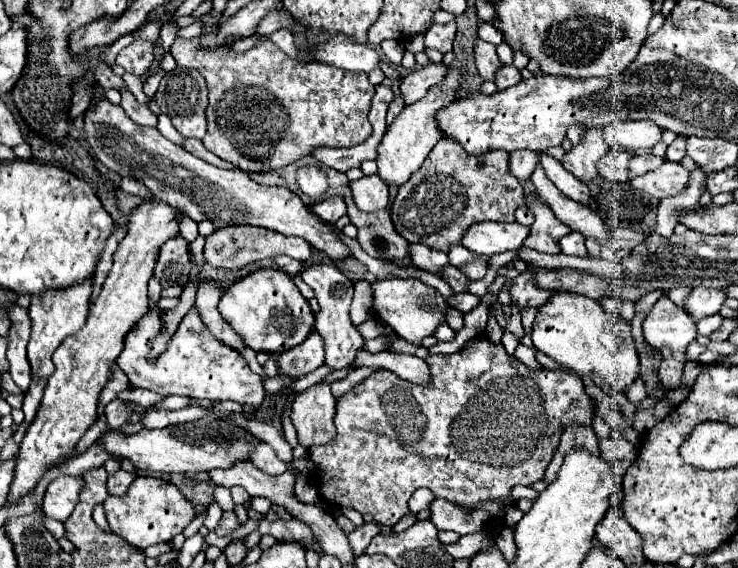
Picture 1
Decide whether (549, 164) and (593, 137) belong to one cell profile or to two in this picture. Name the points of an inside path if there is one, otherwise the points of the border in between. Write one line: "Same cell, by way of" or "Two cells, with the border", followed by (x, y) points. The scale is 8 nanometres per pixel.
Two cells, with the border (562, 162), (563, 167), (569, 173), (572, 173), (579, 181), (587, 184)

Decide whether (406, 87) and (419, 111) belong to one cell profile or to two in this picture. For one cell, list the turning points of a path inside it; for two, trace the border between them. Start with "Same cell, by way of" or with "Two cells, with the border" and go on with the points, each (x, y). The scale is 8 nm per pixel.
Two cells, with the border (406, 106), (419, 101), (419, 99), (422, 99), (427, 94), (431, 87), (442, 83), (443, 79), (447, 76), (449, 68)

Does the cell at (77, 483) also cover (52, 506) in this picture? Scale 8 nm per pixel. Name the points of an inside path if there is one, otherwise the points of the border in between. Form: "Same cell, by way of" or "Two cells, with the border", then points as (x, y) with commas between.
Same cell, by way of (61, 501), (54, 508)

